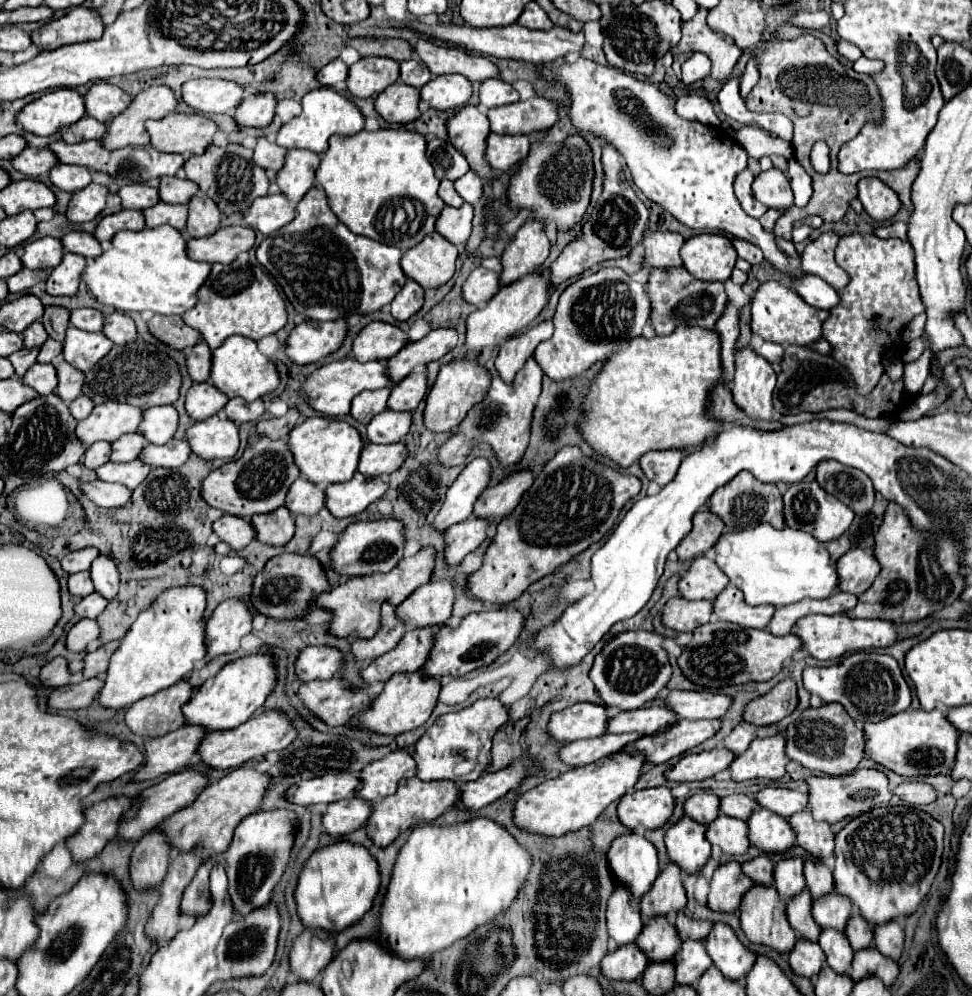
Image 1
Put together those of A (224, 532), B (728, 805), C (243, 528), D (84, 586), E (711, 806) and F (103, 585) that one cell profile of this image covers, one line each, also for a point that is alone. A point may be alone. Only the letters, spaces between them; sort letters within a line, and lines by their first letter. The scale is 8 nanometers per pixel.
A C
B
D
E
F

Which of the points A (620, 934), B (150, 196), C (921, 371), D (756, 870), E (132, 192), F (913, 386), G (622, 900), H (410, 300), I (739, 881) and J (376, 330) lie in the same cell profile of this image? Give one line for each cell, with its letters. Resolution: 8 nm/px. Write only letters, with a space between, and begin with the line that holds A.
A G
B E
C F
D
H
I
J

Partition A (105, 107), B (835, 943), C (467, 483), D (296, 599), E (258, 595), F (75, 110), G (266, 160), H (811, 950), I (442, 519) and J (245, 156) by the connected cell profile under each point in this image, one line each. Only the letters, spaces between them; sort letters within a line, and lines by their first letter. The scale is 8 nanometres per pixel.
A
B
C I
D E
F
G
H
J

